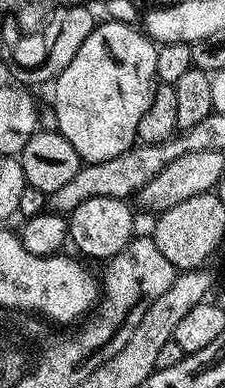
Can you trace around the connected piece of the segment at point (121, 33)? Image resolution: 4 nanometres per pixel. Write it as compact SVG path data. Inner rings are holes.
M105 20L96 26L91 36L87 36L75 60L71 60L71 64L67 64L52 83L51 108L57 117L56 131L73 145L77 155L86 163L111 160L113 156L127 152L138 141L139 120L143 120L143 114L151 104L157 82L156 55L157 46L153 39L136 25Z

